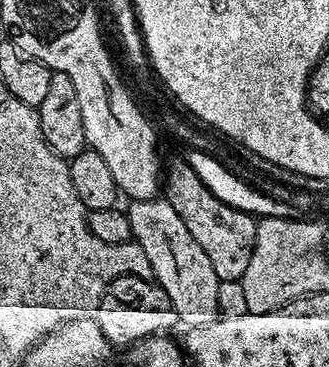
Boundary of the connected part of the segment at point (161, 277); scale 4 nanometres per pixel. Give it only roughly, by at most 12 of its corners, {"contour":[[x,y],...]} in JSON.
{"contour":[[161,196],[128,205],[132,241],[189,328],[217,321],[221,282]]}

